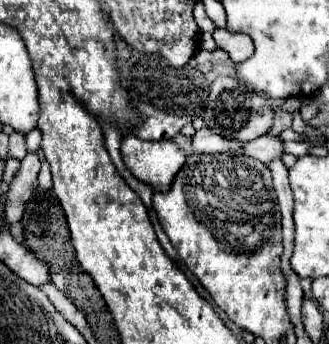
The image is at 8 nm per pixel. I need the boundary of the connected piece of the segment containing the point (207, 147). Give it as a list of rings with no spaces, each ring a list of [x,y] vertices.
[[[207,127],[199,129],[191,141],[193,141],[193,149],[197,153],[225,153],[225,151],[239,151],[243,147],[243,143],[229,141],[229,139],[213,133]]]

